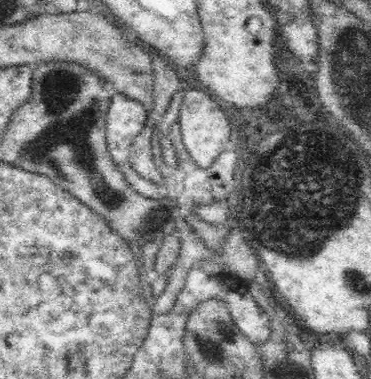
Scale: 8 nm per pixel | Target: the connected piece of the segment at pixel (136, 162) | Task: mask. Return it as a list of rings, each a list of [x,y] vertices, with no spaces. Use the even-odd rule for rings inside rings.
[[[143,133],[137,135],[137,141],[133,141],[133,147],[131,147],[131,157],[129,157],[129,165],[131,169],[145,181],[149,183],[155,183],[159,187],[165,187],[165,177],[157,171],[157,165],[153,161],[153,153],[149,149],[149,135],[143,137]]]

